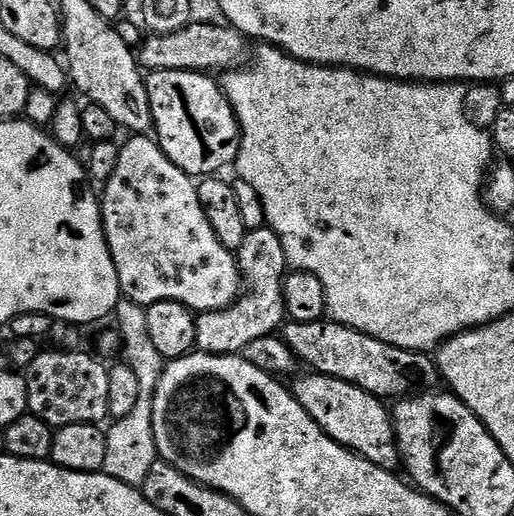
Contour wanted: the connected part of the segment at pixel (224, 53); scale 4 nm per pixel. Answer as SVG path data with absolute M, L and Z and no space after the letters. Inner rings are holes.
M193 20L180 31L166 35L149 33L138 47L138 61L145 71L199 70L201 72L227 72L241 61L246 39L233 26L209 20Z

